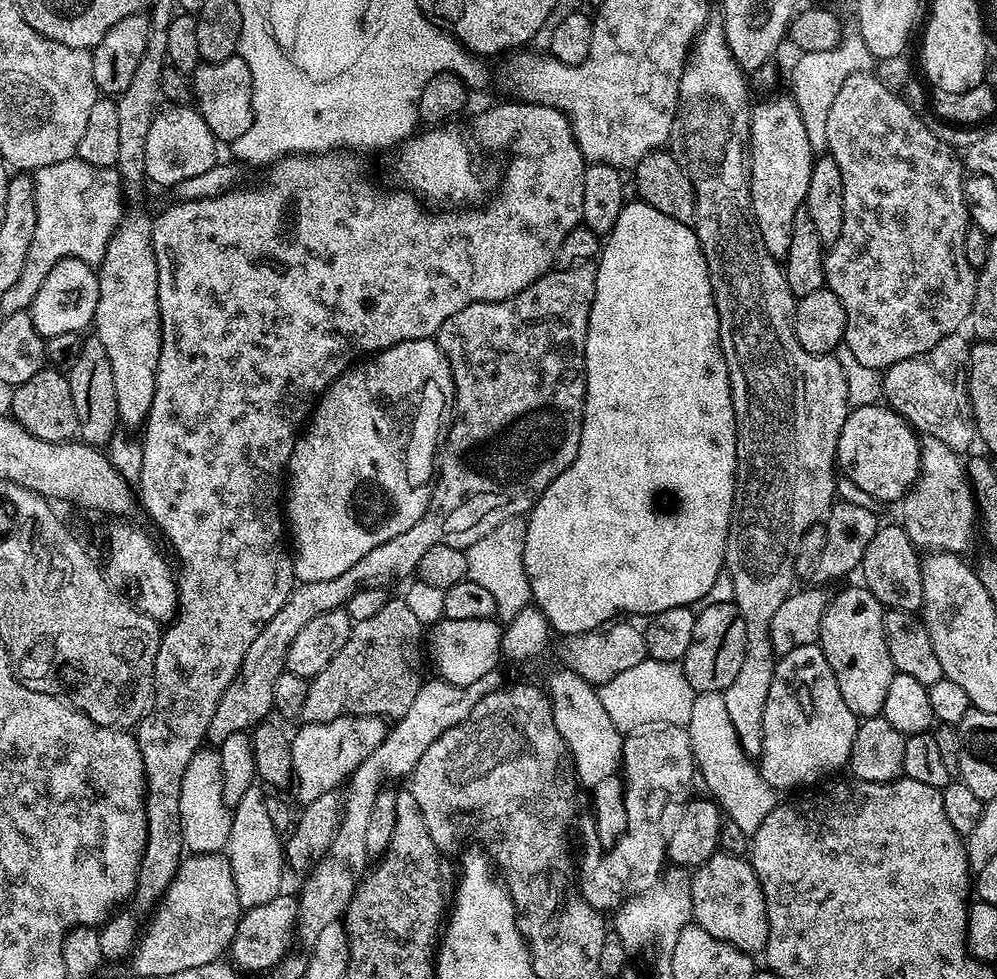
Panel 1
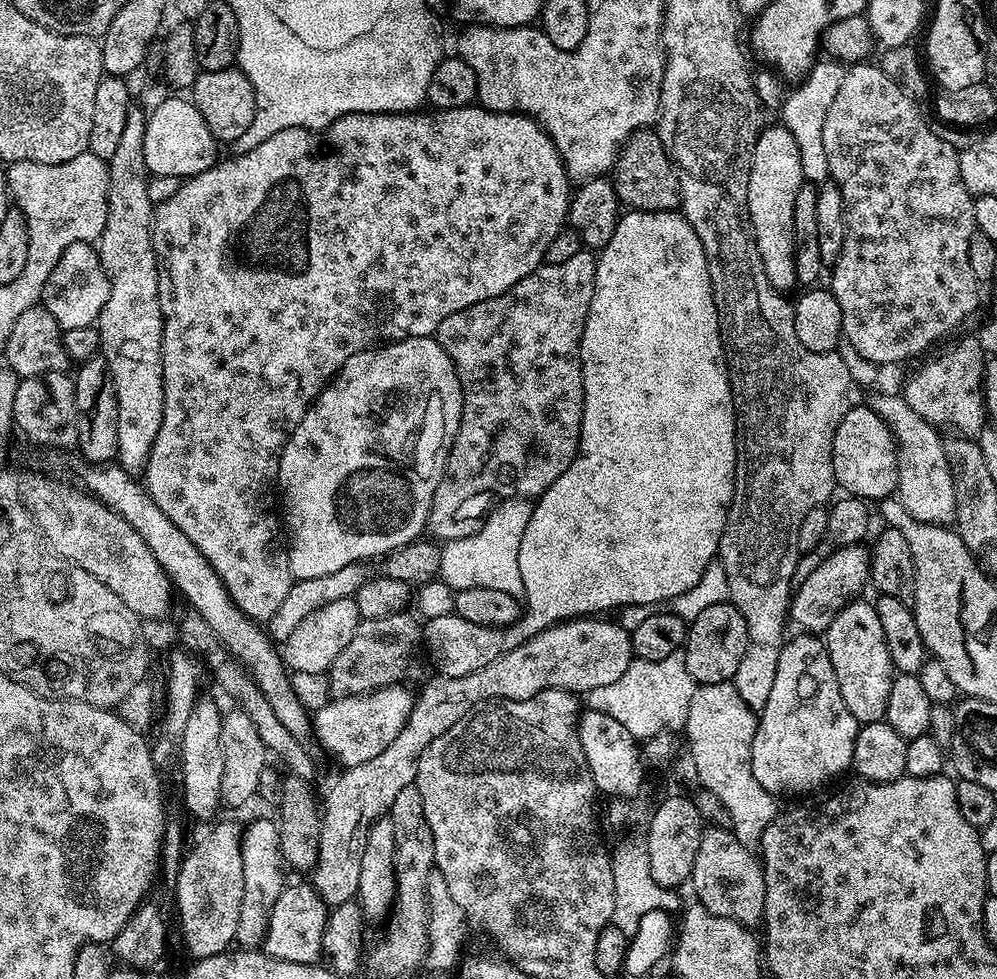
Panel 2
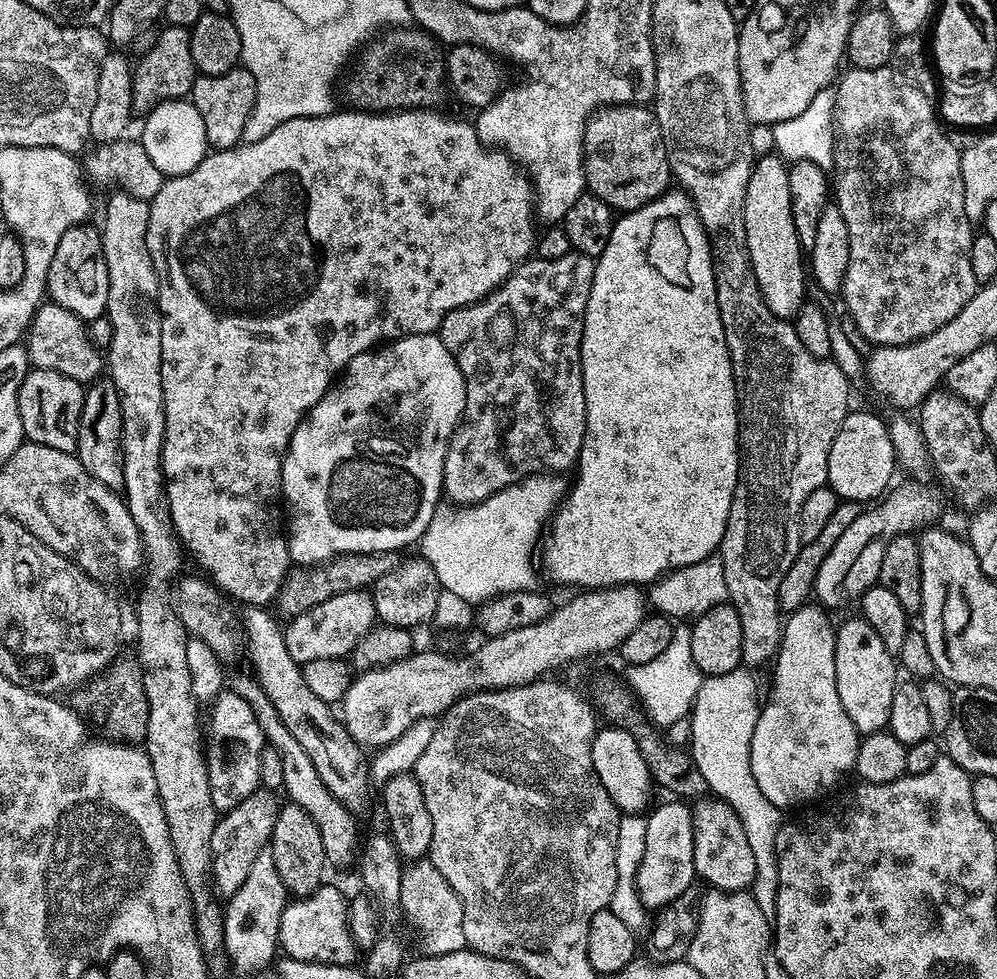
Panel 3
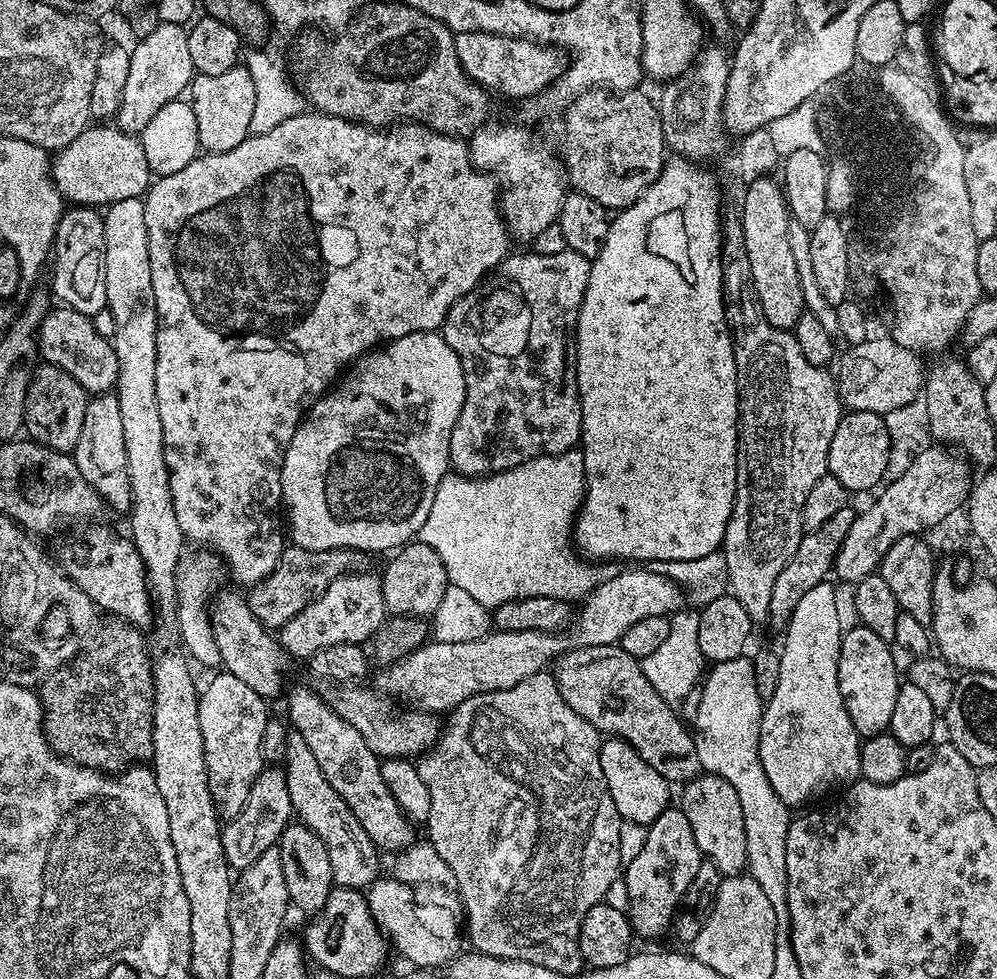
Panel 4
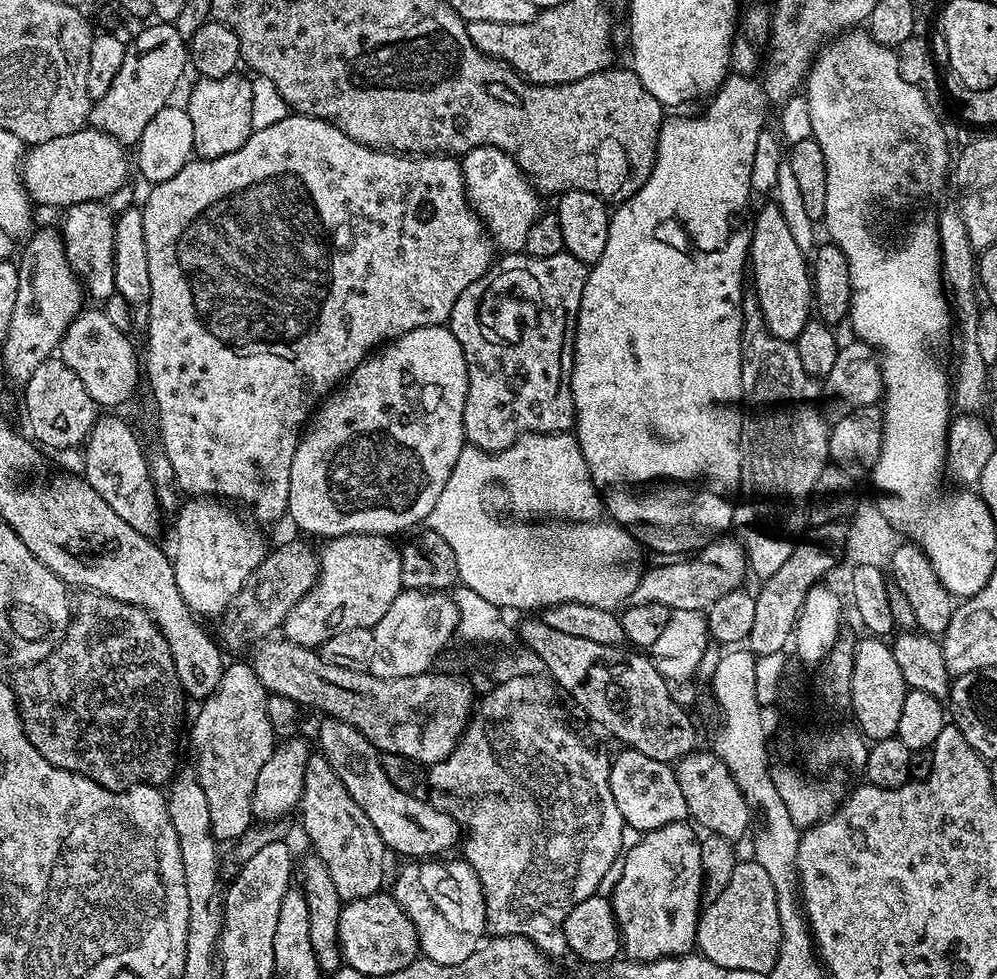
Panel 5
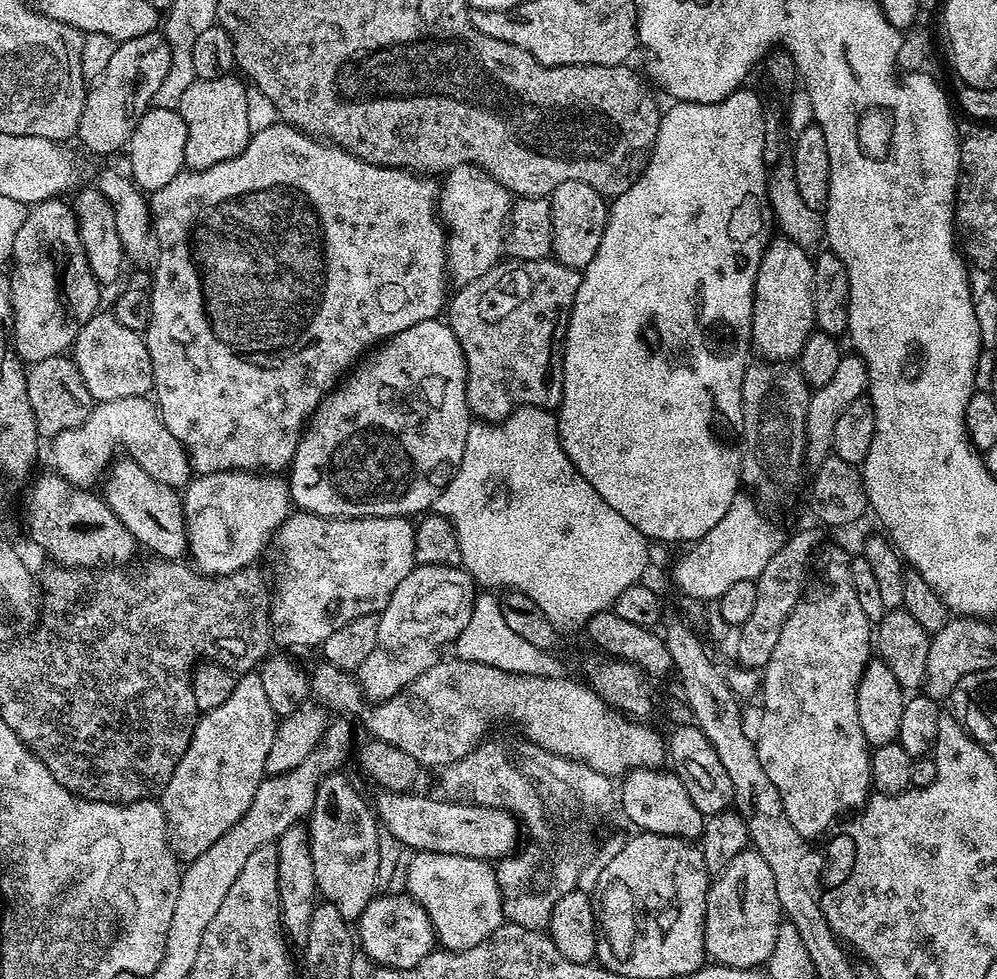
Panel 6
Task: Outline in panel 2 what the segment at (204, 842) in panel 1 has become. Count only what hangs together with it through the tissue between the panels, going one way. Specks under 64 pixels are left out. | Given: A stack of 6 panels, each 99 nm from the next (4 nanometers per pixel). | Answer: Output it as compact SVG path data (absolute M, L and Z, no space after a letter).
M197 699L194 710L186 720L186 730L180 739L178 764L180 760L180 780L184 783L184 804L192 816L211 821L219 808L222 808L220 787L222 769L226 767L226 754L222 754L222 722L225 713L212 700Z

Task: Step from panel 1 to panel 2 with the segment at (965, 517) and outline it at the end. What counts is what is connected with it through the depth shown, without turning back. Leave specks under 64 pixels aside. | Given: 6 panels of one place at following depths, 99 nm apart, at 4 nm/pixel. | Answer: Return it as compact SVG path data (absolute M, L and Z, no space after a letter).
M876 394L868 400L868 406L874 410L890 430L896 440L898 458L898 482L895 495L906 506L906 510L915 520L927 524L951 525L956 518L956 491L954 474L944 449L945 437L935 424L926 422L922 414L911 409L903 395Z

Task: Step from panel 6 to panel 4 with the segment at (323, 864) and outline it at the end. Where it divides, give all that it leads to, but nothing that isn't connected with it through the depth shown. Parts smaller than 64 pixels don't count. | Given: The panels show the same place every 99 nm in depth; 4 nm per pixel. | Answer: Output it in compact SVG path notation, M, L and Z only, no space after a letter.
M294 730L288 734L288 749L284 755L283 768L287 774L287 786L290 790L290 802L293 809L298 813L299 819L326 846L330 854L330 870L332 879L341 888L355 888L357 890L367 890L375 880L381 875L380 859L381 853L376 847L376 843L362 830L362 822L354 818L354 810L346 806L342 794L326 782L322 774L322 766L314 759L314 754L310 751L310 746Z

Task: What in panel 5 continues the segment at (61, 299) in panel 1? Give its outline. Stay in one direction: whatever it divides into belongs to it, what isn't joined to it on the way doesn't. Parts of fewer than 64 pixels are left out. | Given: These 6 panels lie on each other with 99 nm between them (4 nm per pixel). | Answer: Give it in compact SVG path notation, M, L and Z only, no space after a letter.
M91 200L72 204L63 213L64 253L70 262L72 271L76 273L83 291L88 292L96 302L104 302L112 293L116 292L114 278L114 234L116 222L114 212L108 209L107 203Z

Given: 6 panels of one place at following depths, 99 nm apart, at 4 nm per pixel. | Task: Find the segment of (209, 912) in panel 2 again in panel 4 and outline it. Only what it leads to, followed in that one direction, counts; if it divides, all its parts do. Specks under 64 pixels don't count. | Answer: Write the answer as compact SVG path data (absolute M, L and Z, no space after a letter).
M280 766L261 768L258 778L254 778L254 786L250 786L250 798L246 798L246 806L242 806L234 820L223 825L220 833L229 869L248 868L264 852L277 847L280 835L293 816L294 809L290 802L290 790L284 768Z

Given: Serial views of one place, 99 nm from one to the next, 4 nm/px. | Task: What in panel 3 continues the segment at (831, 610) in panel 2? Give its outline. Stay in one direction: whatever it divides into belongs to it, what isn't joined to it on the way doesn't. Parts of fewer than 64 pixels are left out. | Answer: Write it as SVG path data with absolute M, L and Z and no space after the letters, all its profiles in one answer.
M908 483L912 484L904 484L901 488L893 487L875 506L865 507L860 516L854 518L854 522L850 522L848 529L842 533L842 538L838 538L838 542L834 542L834 550L830 550L830 554L826 554L826 558L816 575L816 587L814 589L815 599L820 599L821 601L817 601L825 609L833 610L832 608L844 608L847 604L855 605L863 592L870 590L878 583L882 554L886 554L886 546L891 540L896 536L915 533L935 521L932 519L940 512L939 498L930 489L923 488L920 485L923 483Z

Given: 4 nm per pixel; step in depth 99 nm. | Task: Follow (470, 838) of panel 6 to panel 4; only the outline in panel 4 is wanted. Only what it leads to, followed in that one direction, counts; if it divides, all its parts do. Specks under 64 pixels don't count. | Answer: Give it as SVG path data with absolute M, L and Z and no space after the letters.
M296 688L288 696L288 716L286 720L289 725L310 746L314 759L318 766L322 766L322 774L338 794L354 810L354 818L362 822L362 830L370 834L370 838L376 843L381 853L399 854L404 849L417 843L416 828L411 819L406 815L400 803L390 794L386 782L382 782L382 770L380 769L381 757L374 755L370 746L366 746L366 738L350 726L350 722L342 719L324 701L319 691L311 692L308 688Z

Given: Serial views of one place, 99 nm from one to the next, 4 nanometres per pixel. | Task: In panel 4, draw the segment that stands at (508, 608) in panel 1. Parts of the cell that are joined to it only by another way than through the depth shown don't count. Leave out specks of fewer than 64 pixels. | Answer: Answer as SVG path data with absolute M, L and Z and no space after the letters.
M580 450L557 456L535 456L525 464L505 472L494 472L491 476L473 478L446 474L442 482L438 482L434 506L430 506L426 522L422 522L418 540L438 550L451 584L462 586L466 594L471 594L489 610L495 610L511 600L539 596L580 602L614 575L613 569L599 568L596 565L599 563L581 558L572 545L576 517L580 515L584 503L585 486L584 454Z

